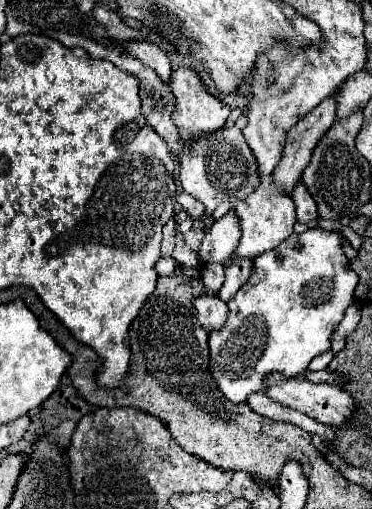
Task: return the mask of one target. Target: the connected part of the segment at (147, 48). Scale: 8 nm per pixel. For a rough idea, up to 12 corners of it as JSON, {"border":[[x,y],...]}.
{"border":[[130,39],[130,51],[162,81],[172,75],[166,53],[154,43]]}

